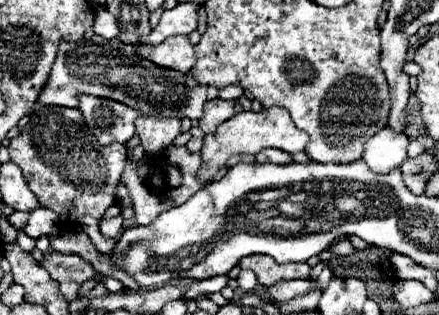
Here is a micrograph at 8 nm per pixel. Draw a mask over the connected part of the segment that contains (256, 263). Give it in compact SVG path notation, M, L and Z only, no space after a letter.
M253 254L239 260L241 270L253 270L257 276L257 282L261 286L273 286L277 282L285 280L297 280L297 278L309 278L311 266L307 262L291 262L291 264L277 264L273 258L267 258L265 254Z

